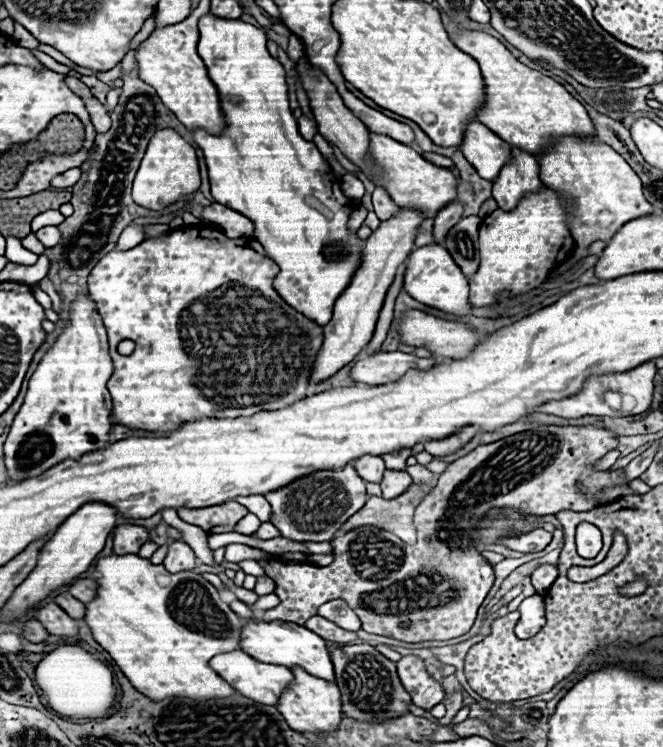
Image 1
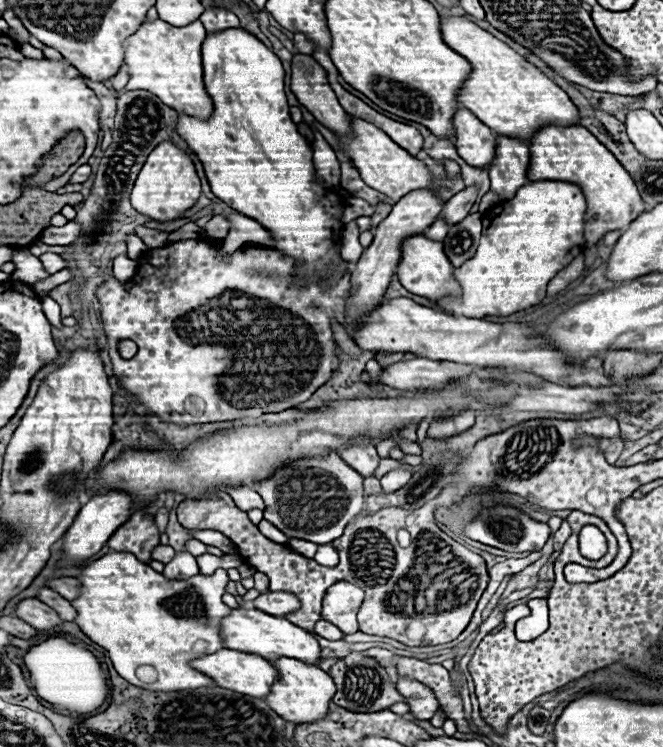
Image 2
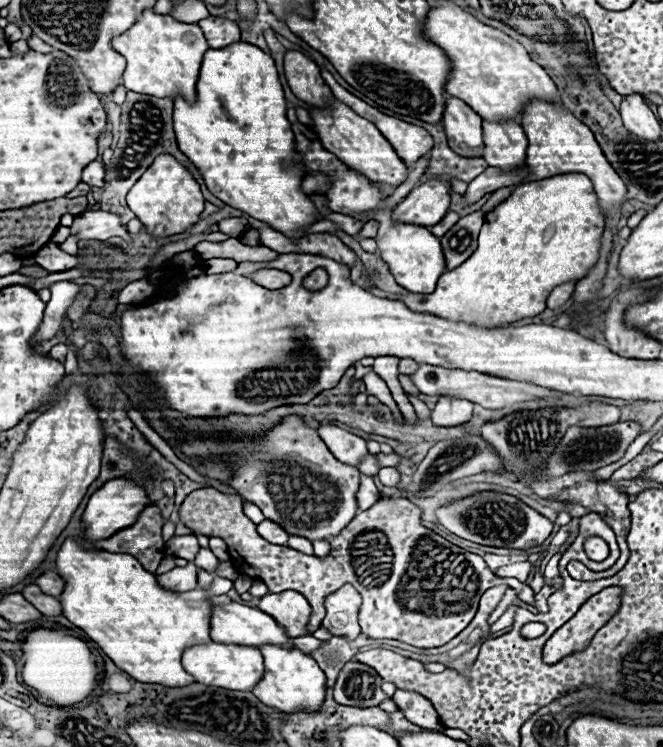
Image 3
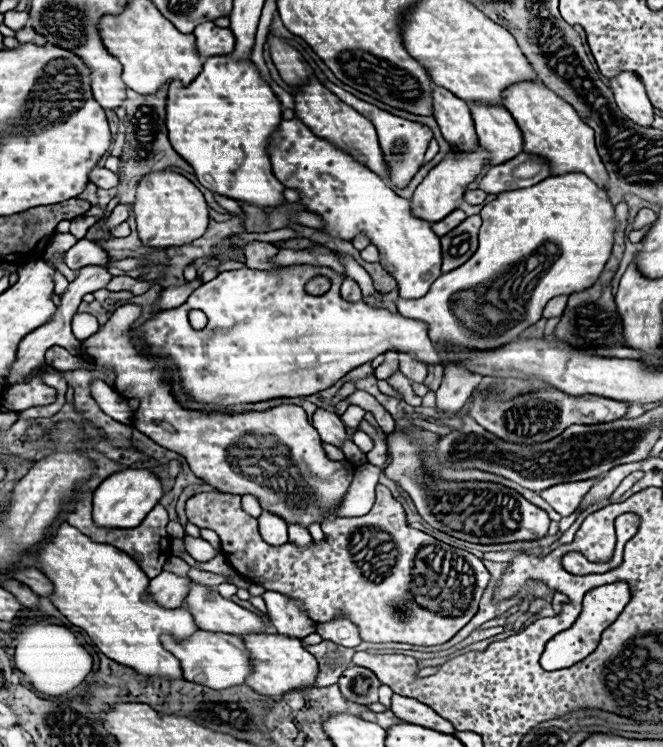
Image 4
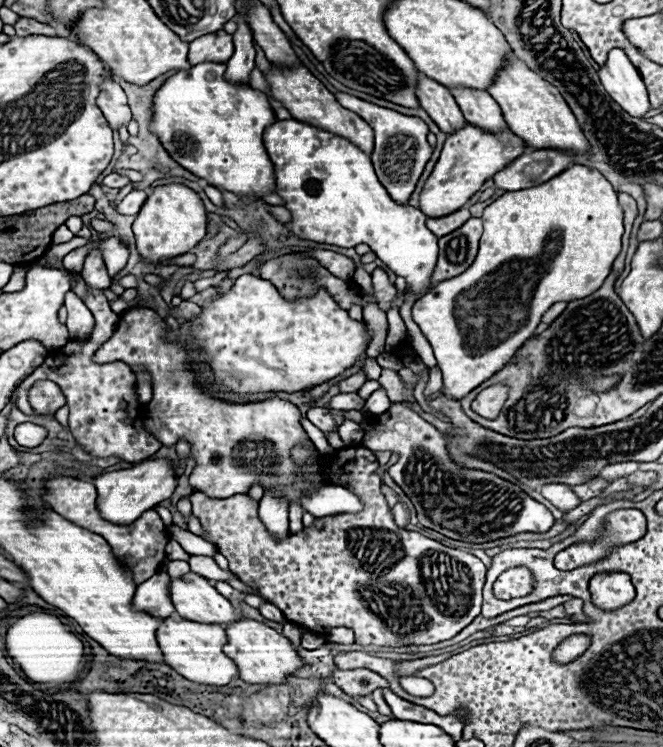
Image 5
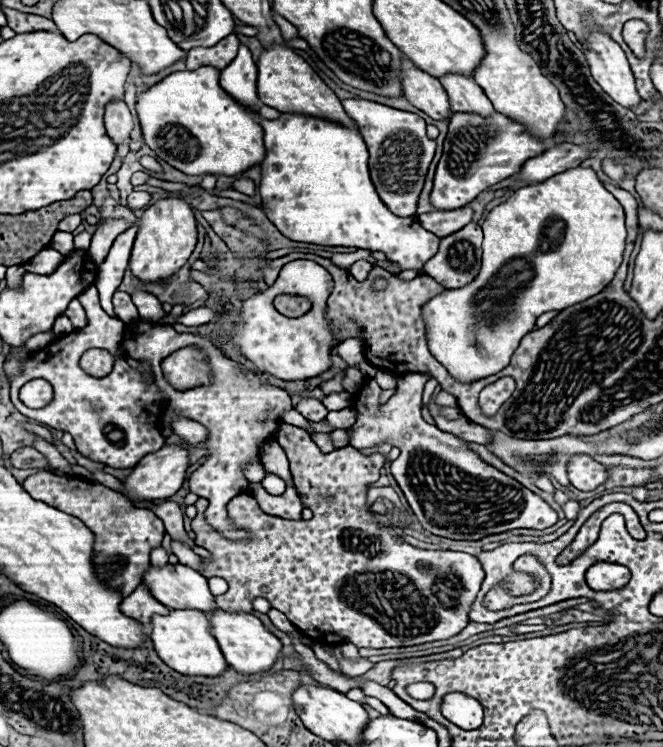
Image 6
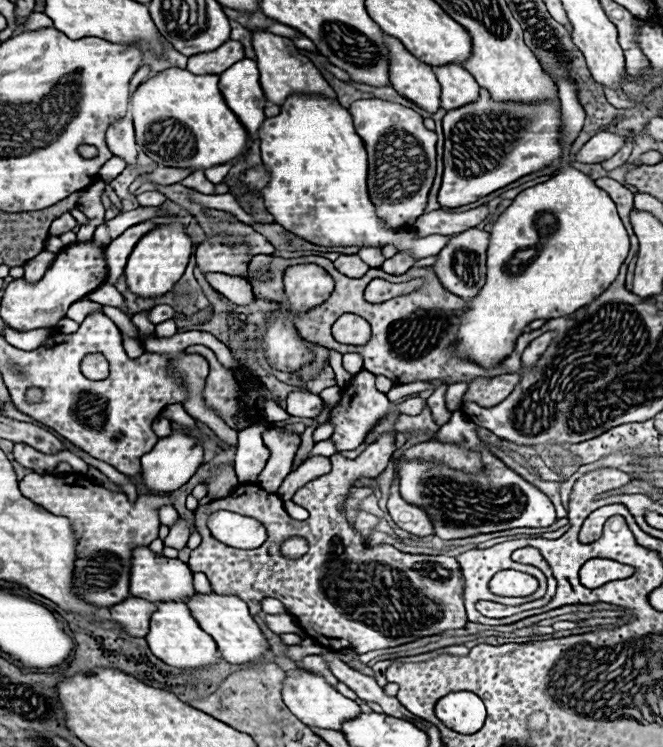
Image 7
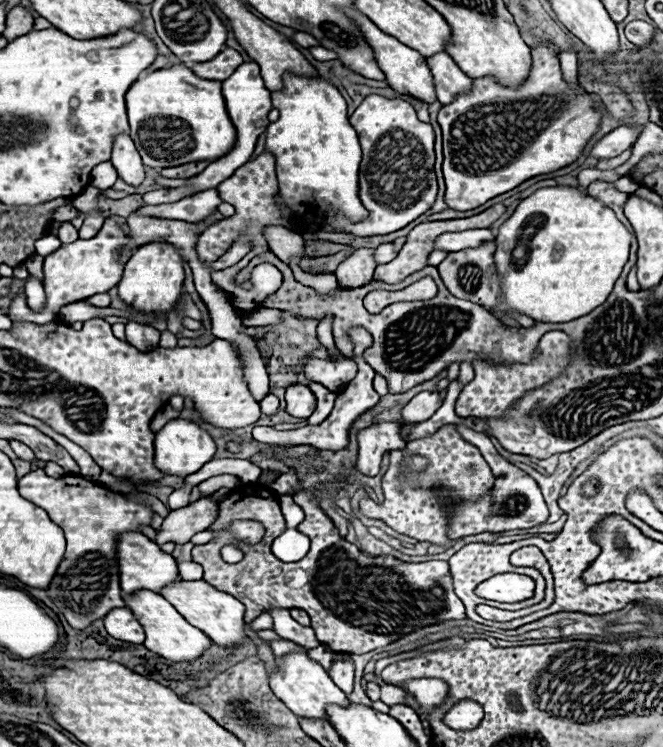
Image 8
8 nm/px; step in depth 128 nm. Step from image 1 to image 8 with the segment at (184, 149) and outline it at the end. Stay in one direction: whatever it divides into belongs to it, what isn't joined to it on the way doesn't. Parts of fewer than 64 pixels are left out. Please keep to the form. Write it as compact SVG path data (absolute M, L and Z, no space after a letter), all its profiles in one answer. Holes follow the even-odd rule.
M150 242L140 246L126 262L122 280L118 282L118 296L122 302L130 304L134 310L146 316L166 318L166 314L174 310L176 300L180 298L182 280L184 280L184 268L178 250L174 250L170 244L164 242Z

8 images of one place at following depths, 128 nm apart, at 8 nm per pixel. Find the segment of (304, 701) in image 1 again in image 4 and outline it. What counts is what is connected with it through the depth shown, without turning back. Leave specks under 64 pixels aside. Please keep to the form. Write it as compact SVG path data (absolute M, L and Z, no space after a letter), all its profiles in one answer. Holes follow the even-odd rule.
M266 632L244 634L240 638L246 644L246 650L250 654L250 668L252 668L250 676L246 678L246 684L254 688L258 694L278 696L302 686L314 686L318 674L316 658L308 650L304 650L298 638L290 638L284 634L266 634Z

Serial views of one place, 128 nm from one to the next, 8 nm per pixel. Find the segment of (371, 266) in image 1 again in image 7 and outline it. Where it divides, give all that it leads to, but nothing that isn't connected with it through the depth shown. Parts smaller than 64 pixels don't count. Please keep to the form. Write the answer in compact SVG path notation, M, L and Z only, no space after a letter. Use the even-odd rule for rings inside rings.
M480 90L480 96L476 102L470 102L468 106L448 110L444 120L444 178L442 188L438 192L438 202L444 208L458 208L472 204L480 200L482 196L488 196L522 176L528 176L532 172L538 172L546 166L550 166L554 160L562 158L562 144L560 144L560 100L542 100L542 102L496 102L488 90Z

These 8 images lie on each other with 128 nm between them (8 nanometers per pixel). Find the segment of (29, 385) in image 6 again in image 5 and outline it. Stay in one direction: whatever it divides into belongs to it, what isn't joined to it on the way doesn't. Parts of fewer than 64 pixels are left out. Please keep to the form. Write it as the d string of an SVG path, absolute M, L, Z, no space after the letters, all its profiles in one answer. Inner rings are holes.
M41 380L34 384L29 391L29 402L32 409L40 414L54 414L64 406L64 394L58 384L50 380Z

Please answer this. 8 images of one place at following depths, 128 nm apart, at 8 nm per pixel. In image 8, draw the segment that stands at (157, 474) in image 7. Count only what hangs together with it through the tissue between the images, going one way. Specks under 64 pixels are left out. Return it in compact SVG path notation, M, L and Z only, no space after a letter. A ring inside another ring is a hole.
M174 418L160 432L156 432L154 448L156 448L154 464L164 474L180 476L180 478L186 478L186 476L198 472L216 454L216 442L214 442L214 438L200 424L196 424L192 420L184 420L184 418Z

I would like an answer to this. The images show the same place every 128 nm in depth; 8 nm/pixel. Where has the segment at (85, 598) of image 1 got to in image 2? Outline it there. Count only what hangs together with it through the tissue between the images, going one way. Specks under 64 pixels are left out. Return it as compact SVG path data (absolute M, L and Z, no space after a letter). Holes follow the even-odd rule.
M68 576L50 578L50 580L46 580L46 586L50 590L58 592L66 600L74 600L78 596L78 580L76 578L68 578Z

